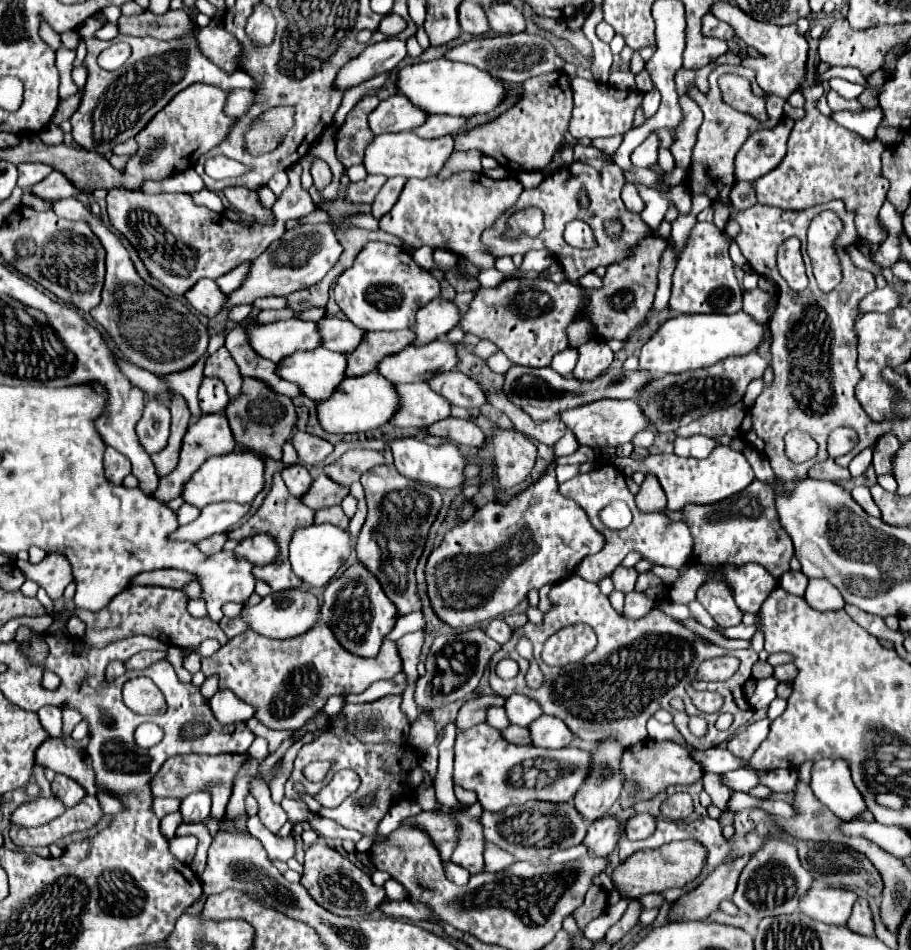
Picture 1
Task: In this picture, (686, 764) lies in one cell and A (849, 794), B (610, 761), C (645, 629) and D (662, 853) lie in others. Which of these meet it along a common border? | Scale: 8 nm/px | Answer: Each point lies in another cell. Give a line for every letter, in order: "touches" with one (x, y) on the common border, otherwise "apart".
A: apart
B: touches (620, 766)
C: touches (635, 743)
D: apart

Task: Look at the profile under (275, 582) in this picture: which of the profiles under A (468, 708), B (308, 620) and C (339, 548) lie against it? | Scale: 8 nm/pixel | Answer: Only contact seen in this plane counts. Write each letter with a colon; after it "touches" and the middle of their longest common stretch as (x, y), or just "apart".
A: apart
B: touches (289, 589)
C: touches (296, 574)

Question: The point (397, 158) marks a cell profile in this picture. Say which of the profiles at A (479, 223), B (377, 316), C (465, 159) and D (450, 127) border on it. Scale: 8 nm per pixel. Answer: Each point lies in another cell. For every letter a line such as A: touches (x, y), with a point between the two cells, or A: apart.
A: touches (422, 178)
B: apart
C: touches (446, 162)
D: touches (430, 138)

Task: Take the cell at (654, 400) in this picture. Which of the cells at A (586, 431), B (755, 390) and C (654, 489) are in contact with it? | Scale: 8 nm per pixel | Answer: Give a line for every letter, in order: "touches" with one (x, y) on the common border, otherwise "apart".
A: touches (644, 415)
B: touches (748, 384)
C: apart

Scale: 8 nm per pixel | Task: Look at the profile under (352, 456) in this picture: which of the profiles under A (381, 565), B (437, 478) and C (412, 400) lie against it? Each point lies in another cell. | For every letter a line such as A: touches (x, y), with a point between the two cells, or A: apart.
A: touches (373, 467)
B: touches (392, 453)
C: apart

